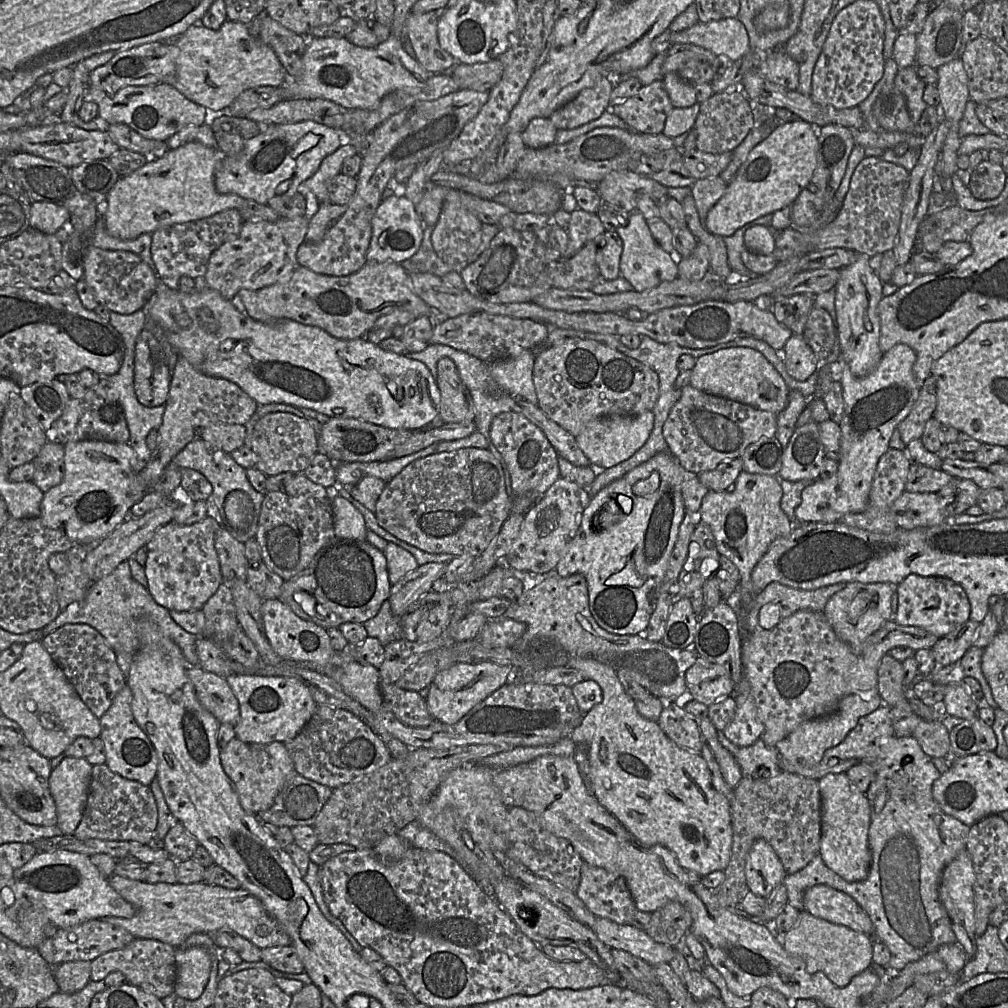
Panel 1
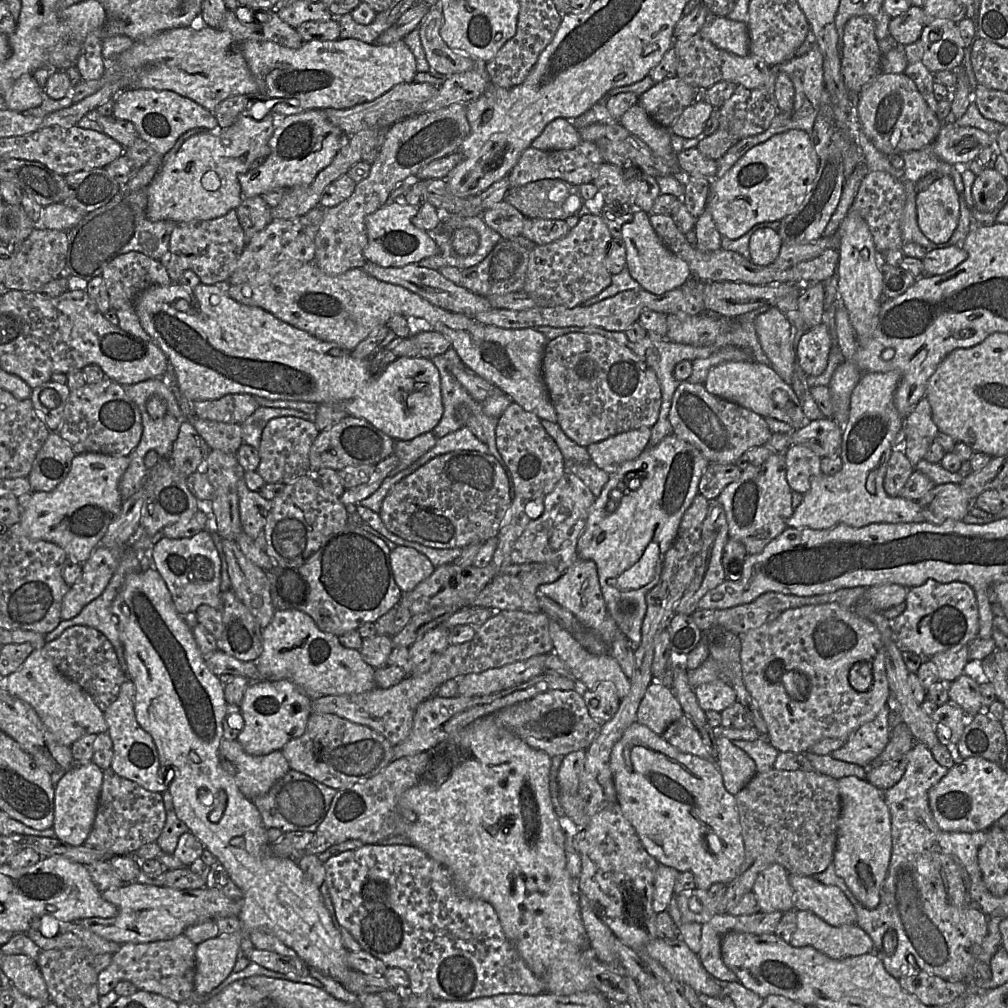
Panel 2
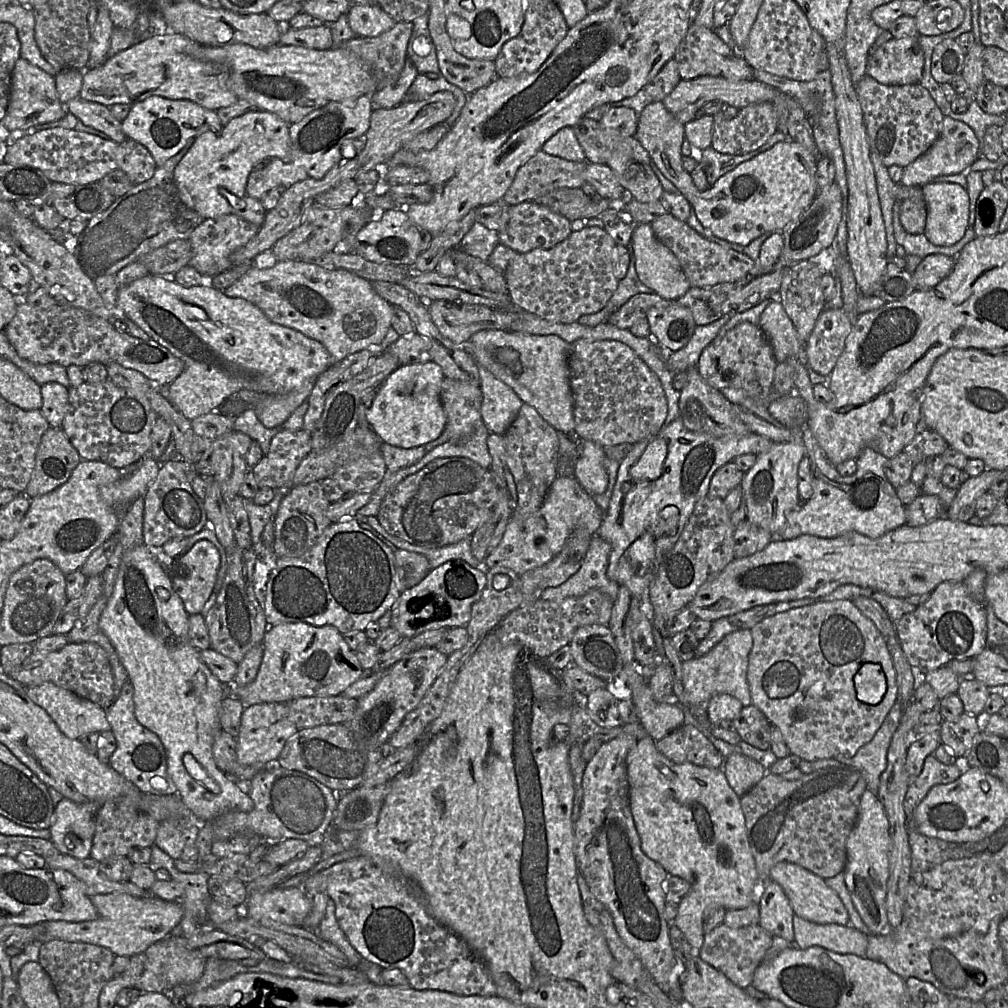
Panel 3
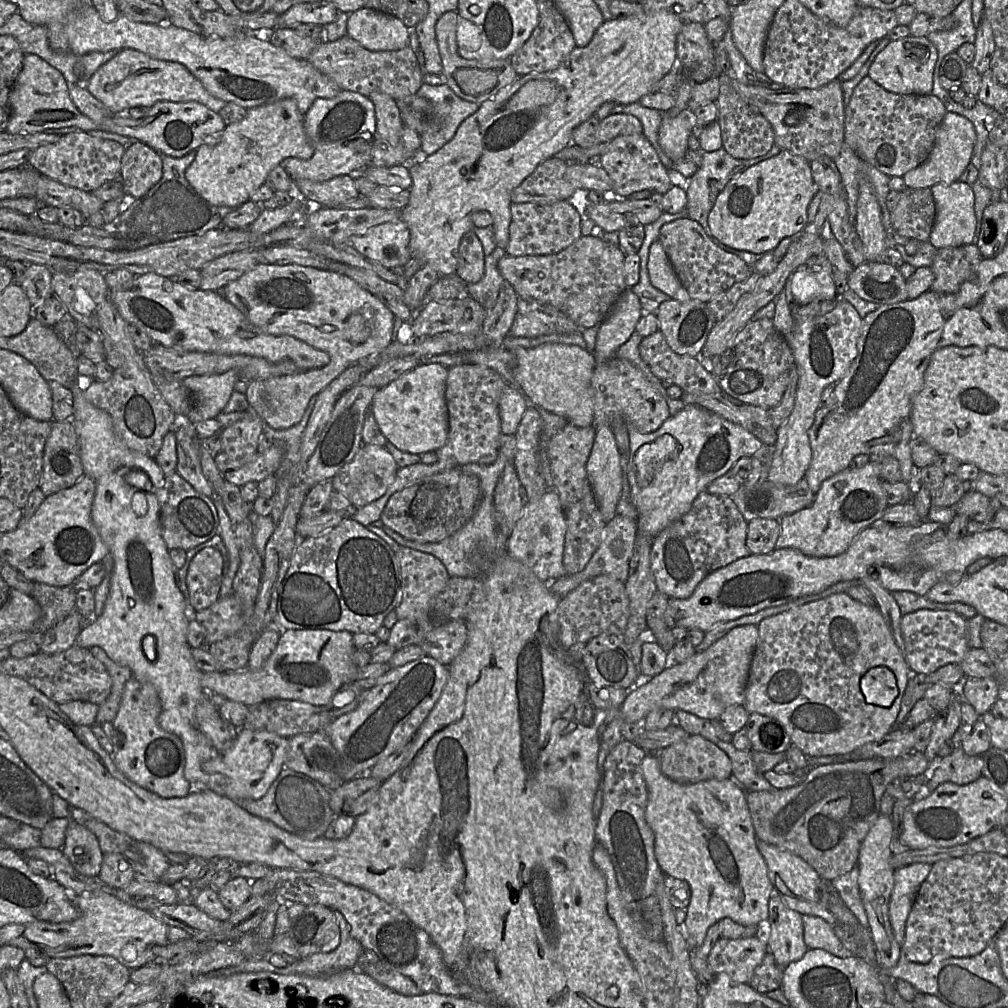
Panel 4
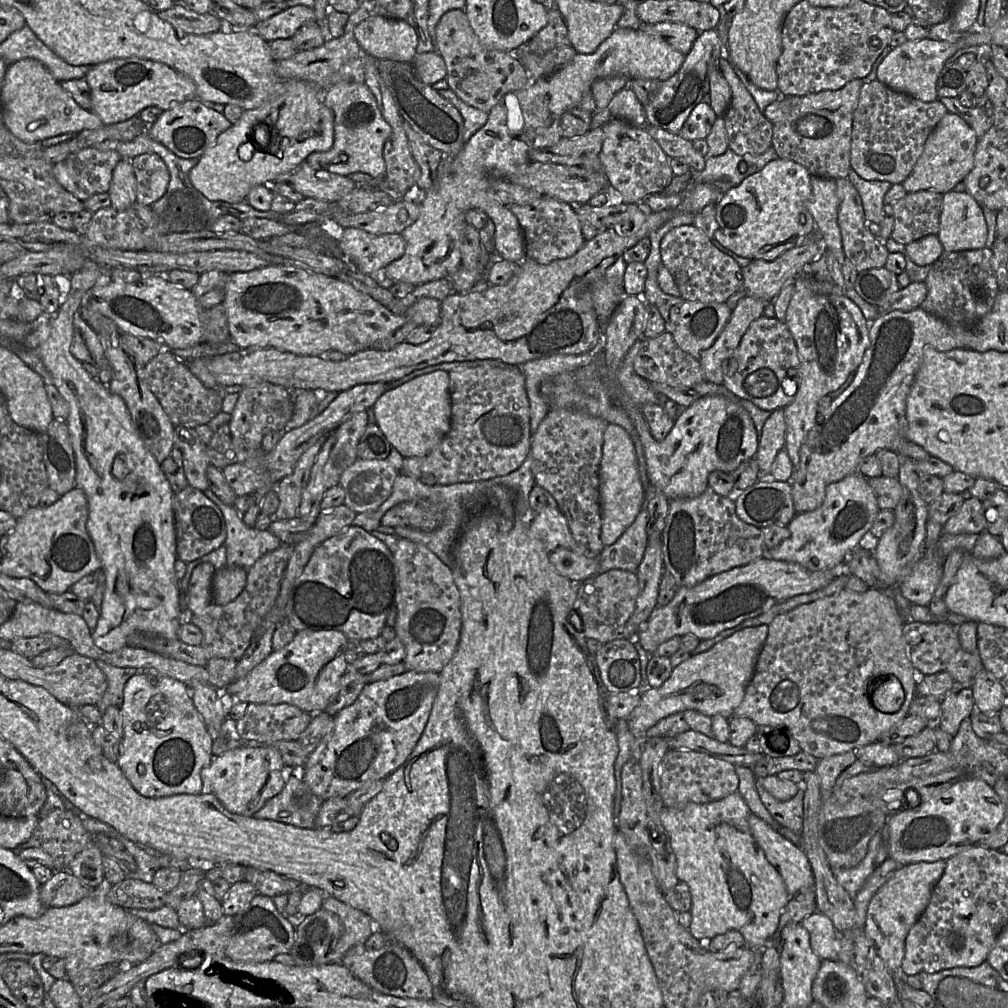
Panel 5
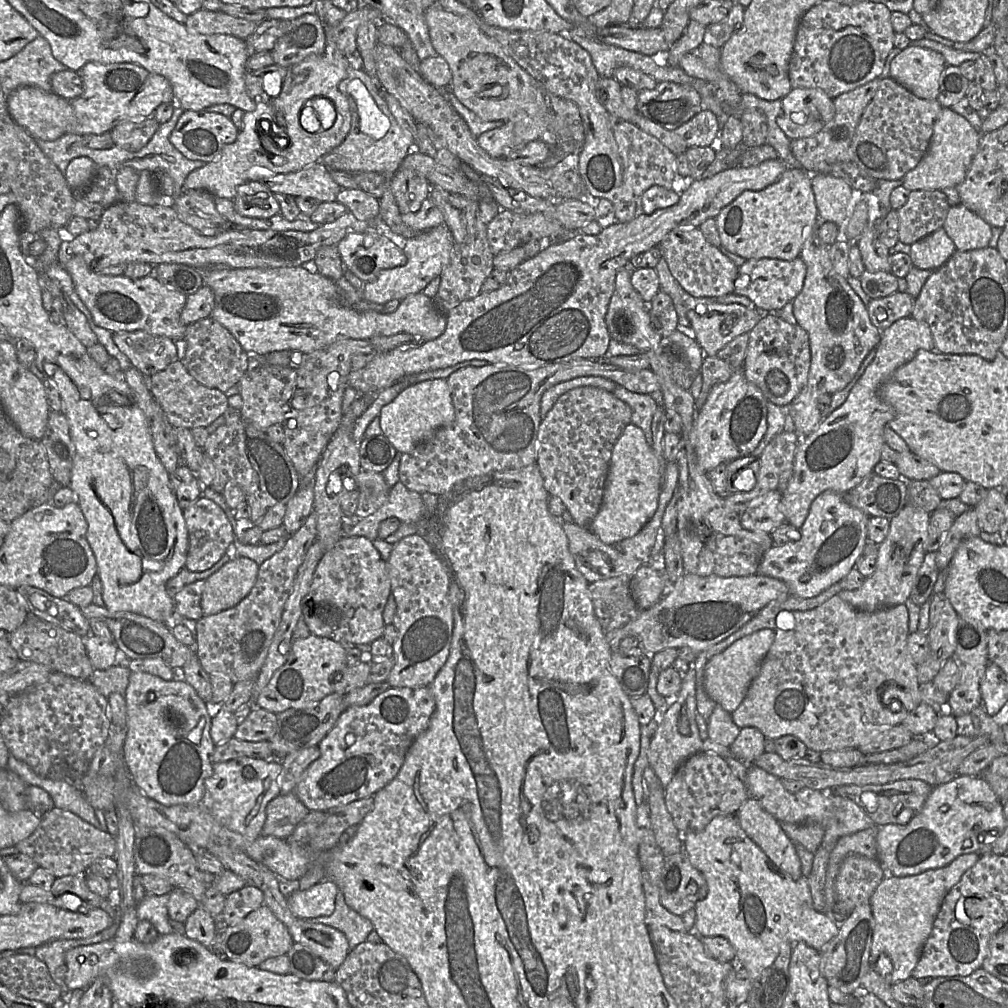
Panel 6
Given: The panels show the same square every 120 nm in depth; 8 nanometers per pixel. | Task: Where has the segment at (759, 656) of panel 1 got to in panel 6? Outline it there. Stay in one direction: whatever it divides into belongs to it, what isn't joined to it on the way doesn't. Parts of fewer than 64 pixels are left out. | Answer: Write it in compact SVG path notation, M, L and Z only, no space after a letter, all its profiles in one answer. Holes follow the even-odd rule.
M835 595L835 596L831 597L829 600L827 600L826 602L824 602L822 605L820 605L814 609L806 610L806 611L791 611L791 612L793 613L793 616L795 618L794 627L789 630L782 630L777 626L776 620L775 620L775 631L774 631L775 639L761 664L758 674L751 682L744 700L737 707L737 709L731 713L733 721L738 727L740 727L740 728L755 727L765 736L765 738L767 740L772 740L772 741L781 736L792 735L792 736L795 736L798 739L800 739L806 745L807 748L815 750L815 751L819 751L819 752L823 752L823 751L827 751L827 750L843 750L843 749L848 749L848 748L858 748L860 745L864 744L869 738L873 737L873 735L876 734L877 732L880 732L883 729L890 729L893 726L901 724L903 722L903 720L907 717L909 712L913 711L922 702L921 696L920 696L920 689L919 689L920 683L918 680L917 665L914 662L914 660L910 654L908 645L907 645L907 637L910 633L909 633L909 627L908 627L909 614L908 614L908 609L905 604L899 604L899 605L895 605L892 607L883 608L883 609L880 609L880 610L877 610L874 612L865 612L865 611L861 611L861 610L854 608L853 606L851 606L850 604L848 604L847 602L842 600L839 597L839 595ZM888 685L896 685L897 686L897 690L895 690L895 695L890 696L890 700L891 700L891 698L895 697L901 701L900 702L900 701L894 700L890 707L885 706L881 702L882 692L885 690L885 687Z

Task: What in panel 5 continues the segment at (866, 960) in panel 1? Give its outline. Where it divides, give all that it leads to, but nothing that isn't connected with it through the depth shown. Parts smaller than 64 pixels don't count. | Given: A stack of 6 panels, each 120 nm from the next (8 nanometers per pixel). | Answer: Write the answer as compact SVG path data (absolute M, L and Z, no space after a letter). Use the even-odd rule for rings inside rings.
M816 911L805 917L801 925L808 931L810 946L821 960L837 960L839 941L835 934L838 931L826 915Z

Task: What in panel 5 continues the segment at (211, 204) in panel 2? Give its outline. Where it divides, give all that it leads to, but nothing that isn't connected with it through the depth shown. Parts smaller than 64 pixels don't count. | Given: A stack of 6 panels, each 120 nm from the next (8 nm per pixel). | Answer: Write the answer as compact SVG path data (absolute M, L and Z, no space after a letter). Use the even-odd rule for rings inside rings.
M286 80L284 92L263 103L261 111L259 107L244 110L242 116L217 137L215 144L203 153L198 164L190 170L189 179L192 185L211 201L237 203L245 201L252 188L272 184L279 175L304 162L311 153L328 151L333 136L334 117L324 106L324 92L320 94L320 88L304 80ZM260 124L266 125L272 133L267 148L262 148L255 142L255 129Z

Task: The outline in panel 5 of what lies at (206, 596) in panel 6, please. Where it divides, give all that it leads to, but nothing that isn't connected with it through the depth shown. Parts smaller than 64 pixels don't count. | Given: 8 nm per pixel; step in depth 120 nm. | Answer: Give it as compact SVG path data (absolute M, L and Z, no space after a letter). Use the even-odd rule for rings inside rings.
M225 566L216 570L212 581L214 603L226 605L235 600L245 588L247 574L243 567Z

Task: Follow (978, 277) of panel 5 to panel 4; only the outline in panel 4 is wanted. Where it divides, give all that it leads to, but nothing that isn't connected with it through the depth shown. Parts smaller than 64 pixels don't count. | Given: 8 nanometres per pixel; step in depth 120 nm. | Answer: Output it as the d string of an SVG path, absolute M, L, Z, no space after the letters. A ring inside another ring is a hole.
M975 243L938 249L931 266L934 281L930 290L941 294L956 293L963 283L974 278L983 258Z

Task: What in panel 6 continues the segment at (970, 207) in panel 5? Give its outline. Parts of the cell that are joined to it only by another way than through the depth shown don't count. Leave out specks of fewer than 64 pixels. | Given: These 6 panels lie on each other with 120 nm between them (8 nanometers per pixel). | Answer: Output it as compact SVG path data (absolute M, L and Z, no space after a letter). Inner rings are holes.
M962 204L950 206L943 229L960 252L989 247L992 238L991 226Z

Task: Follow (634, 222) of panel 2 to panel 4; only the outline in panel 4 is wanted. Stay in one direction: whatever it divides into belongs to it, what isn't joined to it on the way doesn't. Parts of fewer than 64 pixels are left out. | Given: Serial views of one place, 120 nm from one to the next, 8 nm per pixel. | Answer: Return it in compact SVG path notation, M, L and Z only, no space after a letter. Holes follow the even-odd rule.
M659 241L650 246L647 267L650 282L655 288L679 302L692 300Z

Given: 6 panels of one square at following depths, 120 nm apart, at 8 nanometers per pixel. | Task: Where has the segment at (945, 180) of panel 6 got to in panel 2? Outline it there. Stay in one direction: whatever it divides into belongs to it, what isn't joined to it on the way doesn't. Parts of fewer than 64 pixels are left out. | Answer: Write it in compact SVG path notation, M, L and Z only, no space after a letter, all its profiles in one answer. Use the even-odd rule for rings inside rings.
M943 122L937 138L932 143L935 156L951 165L965 166L976 160L980 151L995 142L995 136L975 127L960 127Z

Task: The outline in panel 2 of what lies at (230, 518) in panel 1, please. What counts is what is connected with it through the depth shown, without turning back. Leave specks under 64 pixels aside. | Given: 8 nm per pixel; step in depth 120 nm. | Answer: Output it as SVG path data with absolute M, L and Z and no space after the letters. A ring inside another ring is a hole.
M244 478L238 481L237 490L242 531L255 539L265 526L272 502L263 498L258 492L251 491Z

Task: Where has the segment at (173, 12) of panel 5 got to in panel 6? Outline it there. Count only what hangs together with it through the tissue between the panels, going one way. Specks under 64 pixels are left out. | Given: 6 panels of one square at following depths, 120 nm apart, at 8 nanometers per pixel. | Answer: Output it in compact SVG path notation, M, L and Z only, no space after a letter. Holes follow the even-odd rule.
M199 9L187 16L184 25L189 31L199 34L227 34L245 40L260 22L234 17L221 11Z

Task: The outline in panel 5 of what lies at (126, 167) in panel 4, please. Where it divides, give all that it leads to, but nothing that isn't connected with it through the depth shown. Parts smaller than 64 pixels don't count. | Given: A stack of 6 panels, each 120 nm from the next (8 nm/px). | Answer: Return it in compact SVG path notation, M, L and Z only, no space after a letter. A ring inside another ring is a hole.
M143 153L131 159L136 177L136 202L151 206L166 192L170 174L163 159L154 153Z

